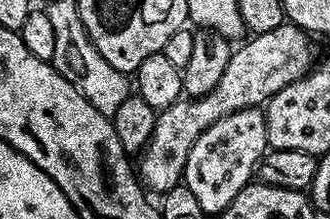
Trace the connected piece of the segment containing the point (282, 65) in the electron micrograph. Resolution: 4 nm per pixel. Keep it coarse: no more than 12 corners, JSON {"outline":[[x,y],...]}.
{"outline":[[285,23],[233,48],[214,91],[157,112],[138,157],[157,195],[181,184],[210,123],[263,106],[314,65]]}

